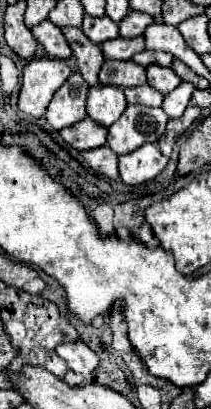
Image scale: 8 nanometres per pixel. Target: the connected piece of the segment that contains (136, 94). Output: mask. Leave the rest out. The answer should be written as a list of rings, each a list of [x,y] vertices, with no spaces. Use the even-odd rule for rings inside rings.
[[[150,85],[124,89],[124,93],[126,93],[128,103],[140,103],[140,105],[148,105],[148,107],[160,107],[162,99],[164,99],[164,95],[156,89],[152,89]]]

